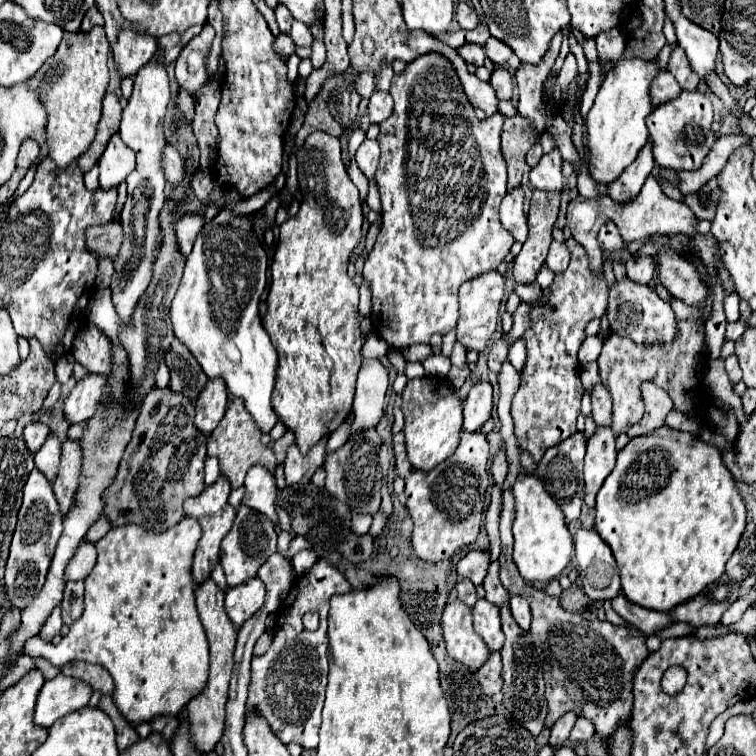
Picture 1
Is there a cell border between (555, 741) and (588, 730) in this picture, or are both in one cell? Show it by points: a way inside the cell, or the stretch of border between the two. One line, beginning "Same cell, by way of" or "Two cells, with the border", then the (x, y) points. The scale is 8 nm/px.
Two cells, with the border (568, 744), (570, 732), (572, 731), (572, 728), (574, 727), (574, 724), (576, 723), (576, 720), (579, 717)

